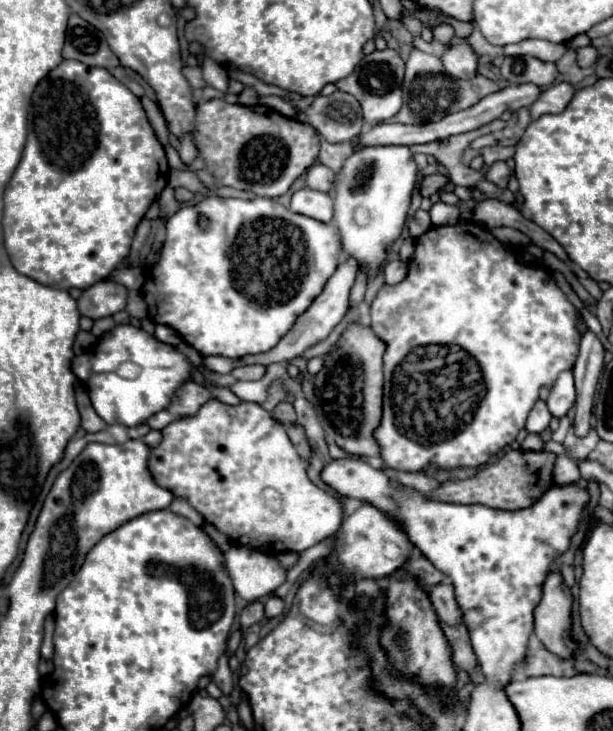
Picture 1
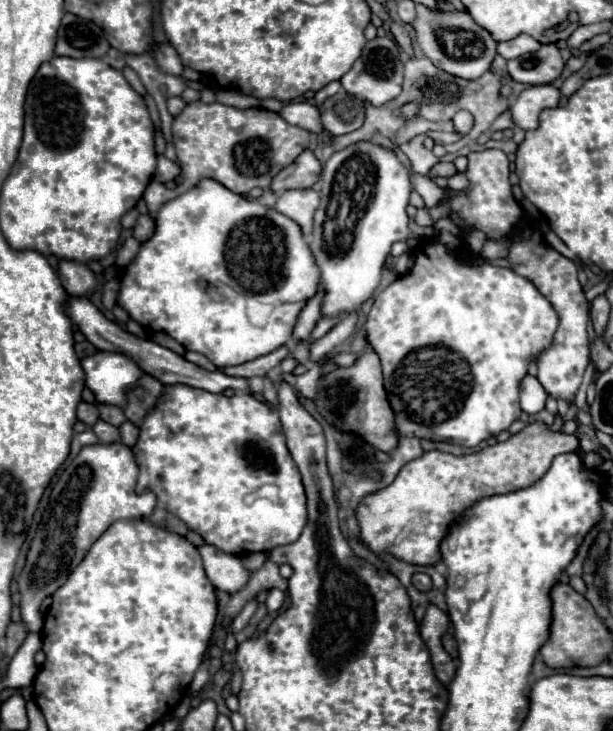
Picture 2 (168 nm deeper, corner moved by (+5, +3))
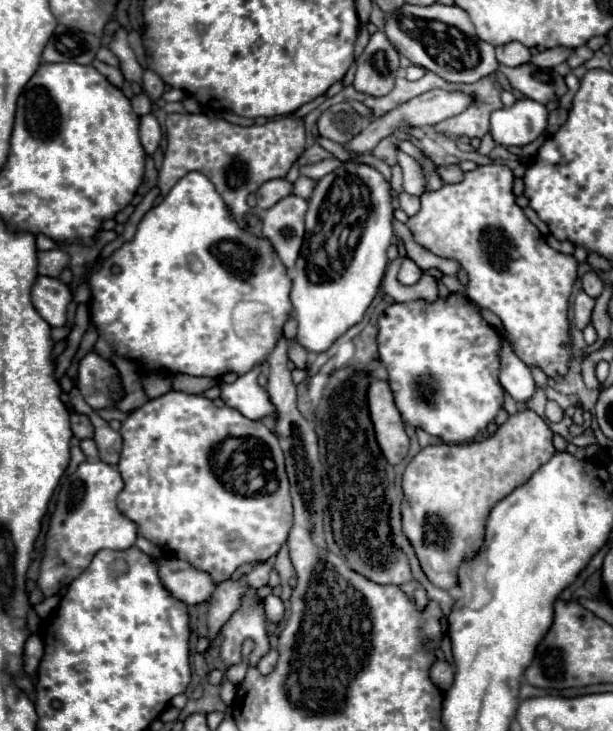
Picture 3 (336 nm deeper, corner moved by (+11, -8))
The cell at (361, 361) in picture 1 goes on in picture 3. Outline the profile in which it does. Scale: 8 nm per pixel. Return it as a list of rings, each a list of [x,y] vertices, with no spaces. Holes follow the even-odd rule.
[[[372,381],[368,389],[368,405],[372,423],[376,427],[376,439],[390,465],[398,465],[410,449],[410,439],[398,407],[394,405],[392,389],[386,381]]]

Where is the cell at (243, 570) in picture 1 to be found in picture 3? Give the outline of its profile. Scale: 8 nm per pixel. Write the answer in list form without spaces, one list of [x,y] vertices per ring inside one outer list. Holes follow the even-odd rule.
[[[160,557],[156,559],[156,567],[166,591],[186,605],[198,605],[206,601],[216,587],[216,583],[212,583],[204,571],[192,571],[188,563],[180,563],[178,559]]]

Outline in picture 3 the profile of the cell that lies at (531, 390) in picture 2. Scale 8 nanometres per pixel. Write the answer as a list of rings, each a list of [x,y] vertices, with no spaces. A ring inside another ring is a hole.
[[[504,337],[500,345],[500,383],[518,403],[528,401],[534,393],[534,379],[530,369],[514,353],[512,345]]]

